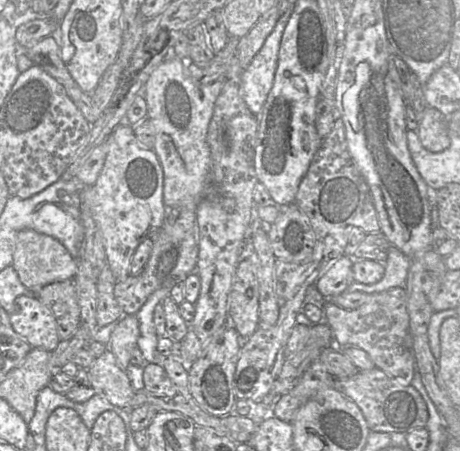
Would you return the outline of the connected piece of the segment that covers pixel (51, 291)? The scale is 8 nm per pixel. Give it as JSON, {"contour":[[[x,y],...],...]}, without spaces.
{"contour":[[[74,279],[50,283],[33,293],[52,312],[60,341],[65,340],[80,325],[80,307]]]}

